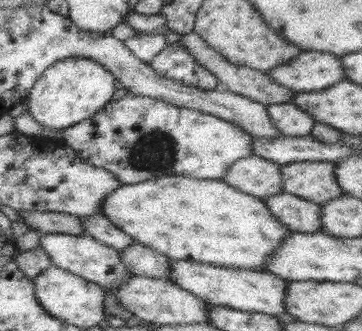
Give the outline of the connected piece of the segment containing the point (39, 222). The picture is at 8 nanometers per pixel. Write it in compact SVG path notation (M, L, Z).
M21 211L19 214L29 229L37 230L41 234L87 235L83 217L51 211Z

